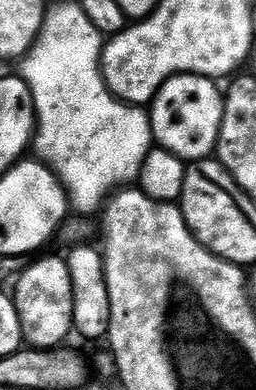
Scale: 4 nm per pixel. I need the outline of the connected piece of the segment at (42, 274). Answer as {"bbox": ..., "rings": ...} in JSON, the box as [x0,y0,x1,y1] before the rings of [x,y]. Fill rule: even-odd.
{"bbox":[16,256,74,347],"rings":[[[39,256],[35,265],[30,265],[18,281],[16,304],[22,318],[23,330],[35,346],[58,347],[74,329],[74,288],[69,264],[58,257]]]}

